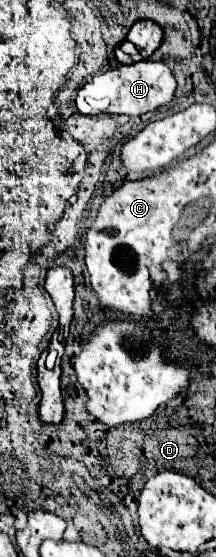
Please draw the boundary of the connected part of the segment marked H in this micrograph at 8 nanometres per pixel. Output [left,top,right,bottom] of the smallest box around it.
[75,61,176,115]

